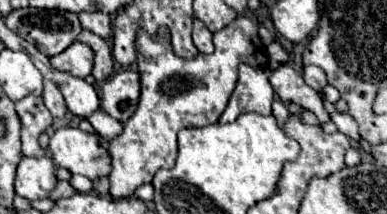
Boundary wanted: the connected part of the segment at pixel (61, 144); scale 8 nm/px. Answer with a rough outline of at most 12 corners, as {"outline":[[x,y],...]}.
{"outline":[[58,129],[48,143],[56,167],[96,179],[110,155],[96,133]]}

